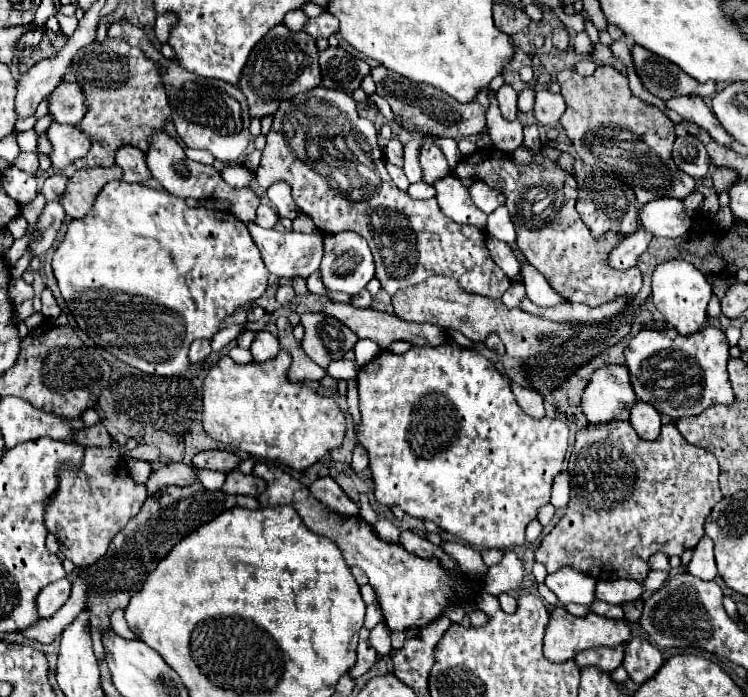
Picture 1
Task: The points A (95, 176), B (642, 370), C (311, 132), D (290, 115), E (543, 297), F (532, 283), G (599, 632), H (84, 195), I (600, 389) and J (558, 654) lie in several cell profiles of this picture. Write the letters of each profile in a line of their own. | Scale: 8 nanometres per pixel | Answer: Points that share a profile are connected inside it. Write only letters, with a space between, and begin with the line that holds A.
A H
B
C D
E F
G J
I

